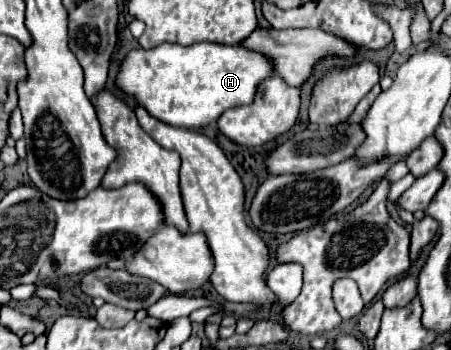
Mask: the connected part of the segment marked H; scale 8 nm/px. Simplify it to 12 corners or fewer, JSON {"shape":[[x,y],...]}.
{"shape":[[245,46],[133,50],[117,86],[203,128],[275,74]]}

